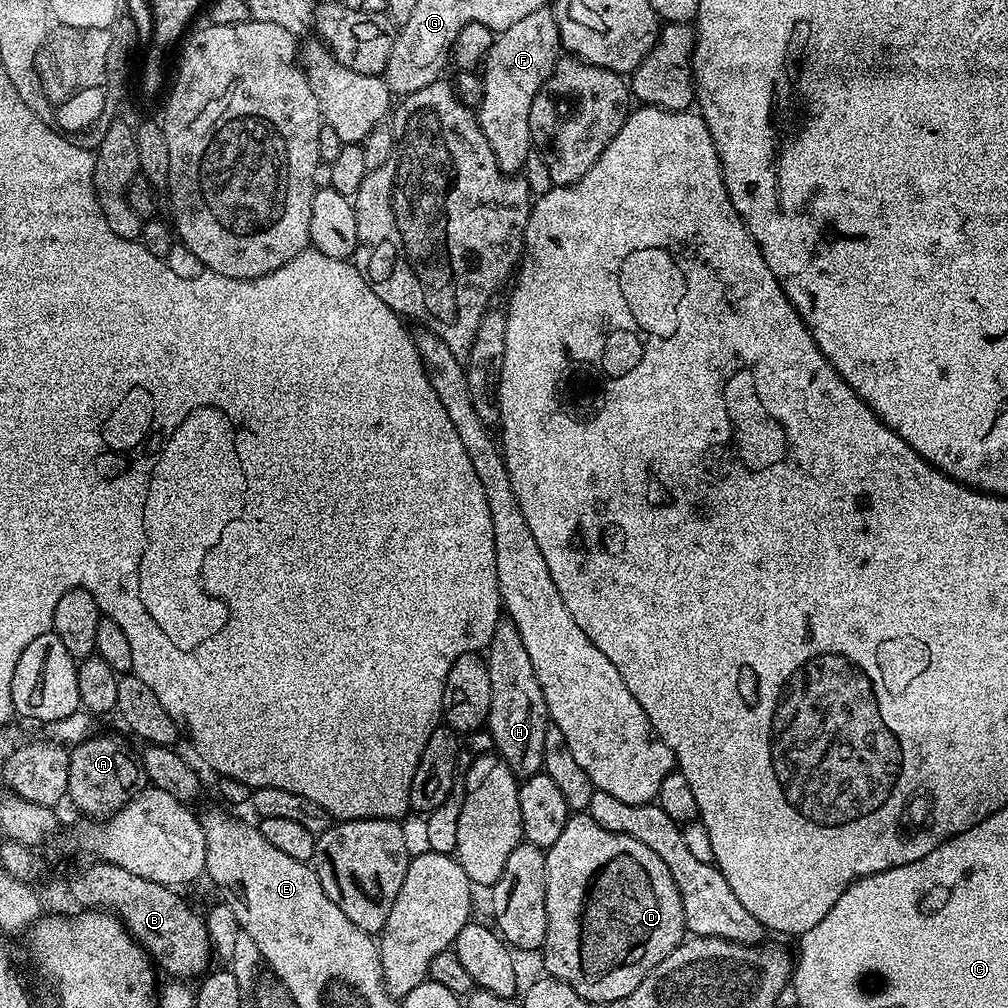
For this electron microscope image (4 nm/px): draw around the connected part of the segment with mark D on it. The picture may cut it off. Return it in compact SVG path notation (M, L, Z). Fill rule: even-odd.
M586 814L569 815L558 842L546 849L546 938L544 968L553 980L566 982L594 1006L626 998L686 939L682 898L666 862L626 834L602 830Z

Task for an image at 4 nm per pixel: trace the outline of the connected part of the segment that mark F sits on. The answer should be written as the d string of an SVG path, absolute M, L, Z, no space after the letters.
M543 7L534 10L534 14L526 14L526 18L514 22L514 26L499 33L493 39L490 50L486 54L482 65L482 98L478 107L478 119L482 134L486 134L486 142L490 142L490 150L494 150L494 158L498 166L506 173L519 173L523 169L529 152L533 151L530 106L534 106L534 98L538 90L542 90L546 78L550 78L561 52L560 32L556 28L555 15L547 7Z

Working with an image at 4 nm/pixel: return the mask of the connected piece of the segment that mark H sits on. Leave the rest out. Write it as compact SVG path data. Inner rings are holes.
M501 619L494 630L494 638L490 638L486 649L486 663L492 691L486 731L492 736L493 749L516 777L533 776L544 766L544 743L550 721L546 698L542 698L534 666L530 666L530 654L526 654L522 634L518 634L511 620Z

